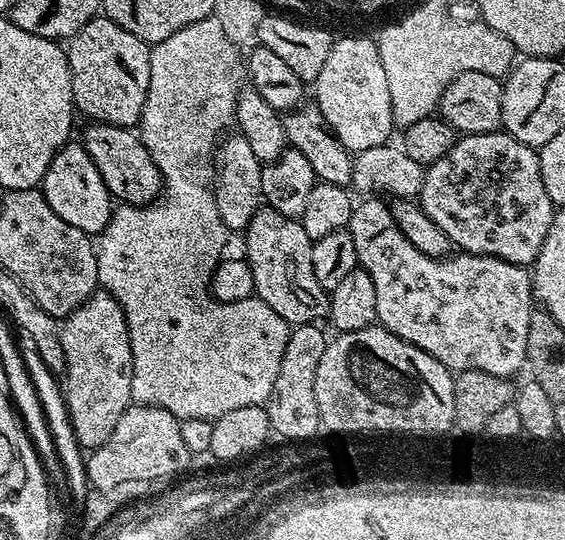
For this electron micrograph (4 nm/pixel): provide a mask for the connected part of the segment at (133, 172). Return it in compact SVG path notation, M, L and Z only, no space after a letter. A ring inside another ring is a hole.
M93 123L88 127L90 129L85 133L83 144L110 194L118 202L130 205L152 202L162 192L163 182L144 140L132 128L123 125Z

